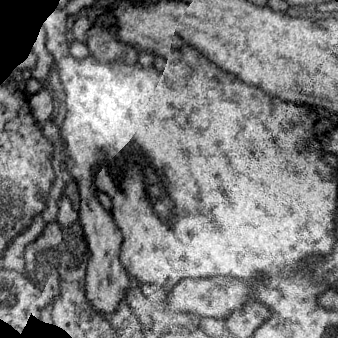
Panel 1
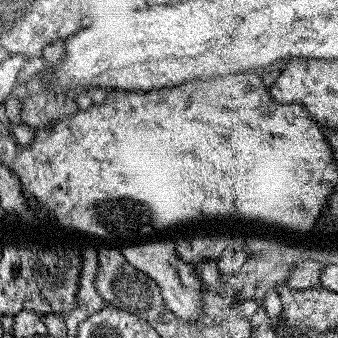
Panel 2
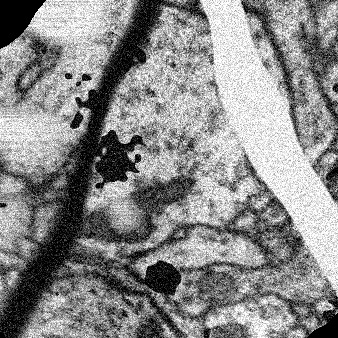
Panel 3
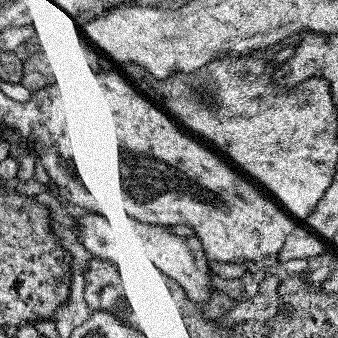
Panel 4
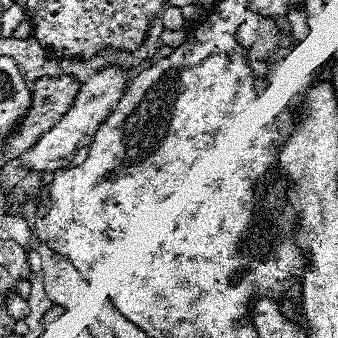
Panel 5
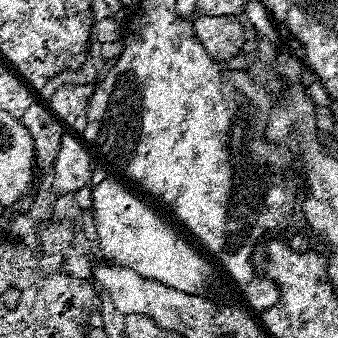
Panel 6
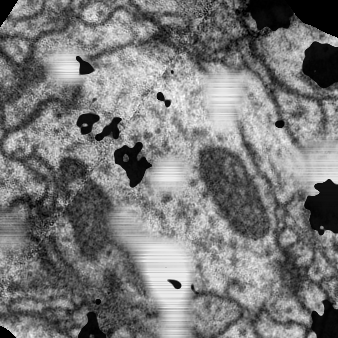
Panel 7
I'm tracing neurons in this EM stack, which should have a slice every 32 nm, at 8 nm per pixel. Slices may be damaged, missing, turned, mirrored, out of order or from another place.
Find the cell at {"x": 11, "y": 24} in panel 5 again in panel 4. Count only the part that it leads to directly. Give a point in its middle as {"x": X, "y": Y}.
{"x": 30, "y": 337}

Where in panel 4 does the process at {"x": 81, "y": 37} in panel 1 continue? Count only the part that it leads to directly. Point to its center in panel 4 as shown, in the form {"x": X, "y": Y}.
{"x": 11, "y": 69}

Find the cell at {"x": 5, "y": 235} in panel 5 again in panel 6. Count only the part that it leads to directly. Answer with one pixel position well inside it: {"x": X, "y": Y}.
{"x": 79, "y": 266}

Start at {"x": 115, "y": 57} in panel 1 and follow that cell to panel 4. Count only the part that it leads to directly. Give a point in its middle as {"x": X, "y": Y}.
{"x": 44, "y": 68}

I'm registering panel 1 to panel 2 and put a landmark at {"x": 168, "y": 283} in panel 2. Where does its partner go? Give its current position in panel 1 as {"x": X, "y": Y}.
{"x": 99, "y": 262}

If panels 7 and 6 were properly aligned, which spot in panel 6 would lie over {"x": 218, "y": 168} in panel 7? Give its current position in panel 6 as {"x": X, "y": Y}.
{"x": 115, "y": 152}

